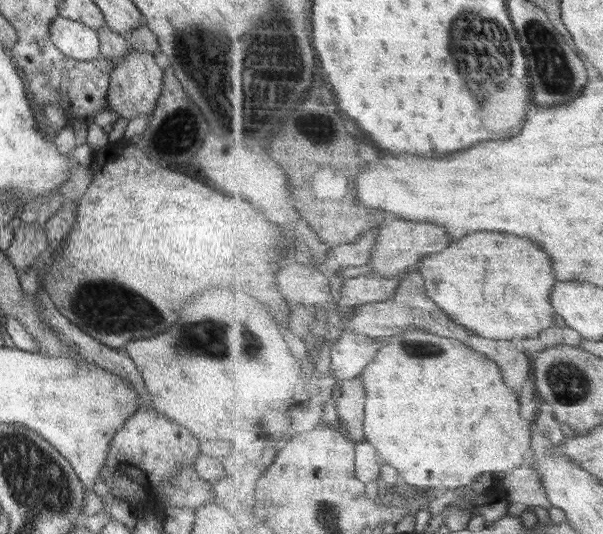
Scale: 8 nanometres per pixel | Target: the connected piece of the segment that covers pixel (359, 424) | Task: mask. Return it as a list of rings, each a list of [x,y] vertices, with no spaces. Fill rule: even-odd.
[[[360,378],[346,381],[339,386],[341,396],[335,401],[339,417],[336,425],[355,441],[363,440],[365,438],[366,389]]]

